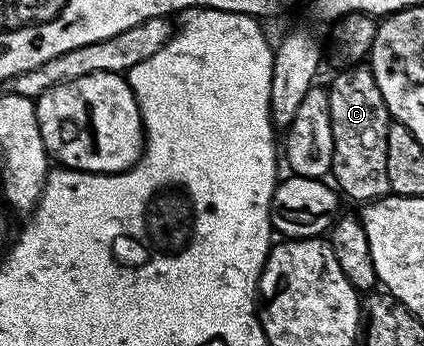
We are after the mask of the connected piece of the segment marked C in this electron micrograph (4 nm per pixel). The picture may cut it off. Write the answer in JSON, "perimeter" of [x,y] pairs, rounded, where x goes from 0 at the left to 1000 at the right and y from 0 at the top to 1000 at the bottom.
{"perimeter":[[[868,182],[802,199],[792,217],[771,243],[785,402],[783,517],[795,517],[792,540],[833,578],[896,578],[920,564],[913,526],[913,387],[922,355],[917,321],[903,295],[903,272],[894,272],[884,214],[870,199]]]}

